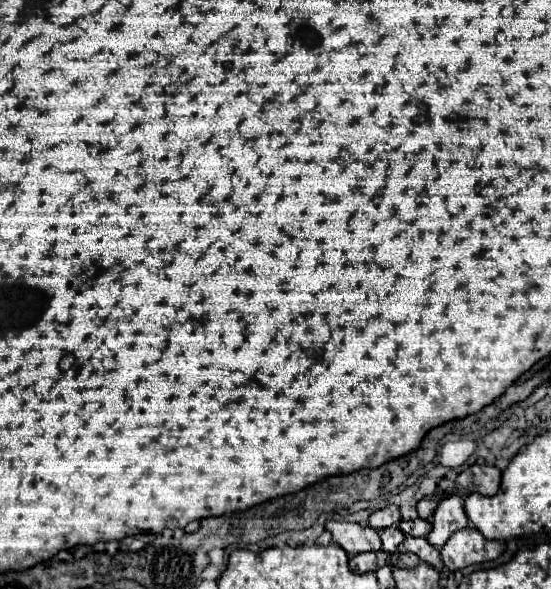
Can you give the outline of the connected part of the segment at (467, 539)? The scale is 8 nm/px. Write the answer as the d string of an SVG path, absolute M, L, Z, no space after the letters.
M465 527L455 531L441 549L441 559L445 569L455 571L467 565L483 563L497 559L503 553L505 545L501 541L487 541L475 527Z

